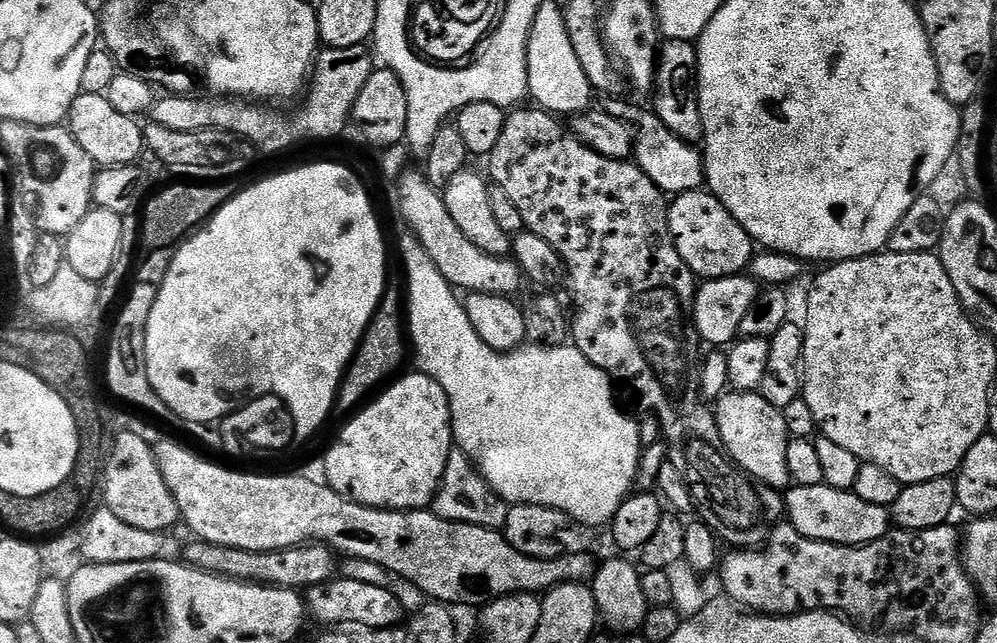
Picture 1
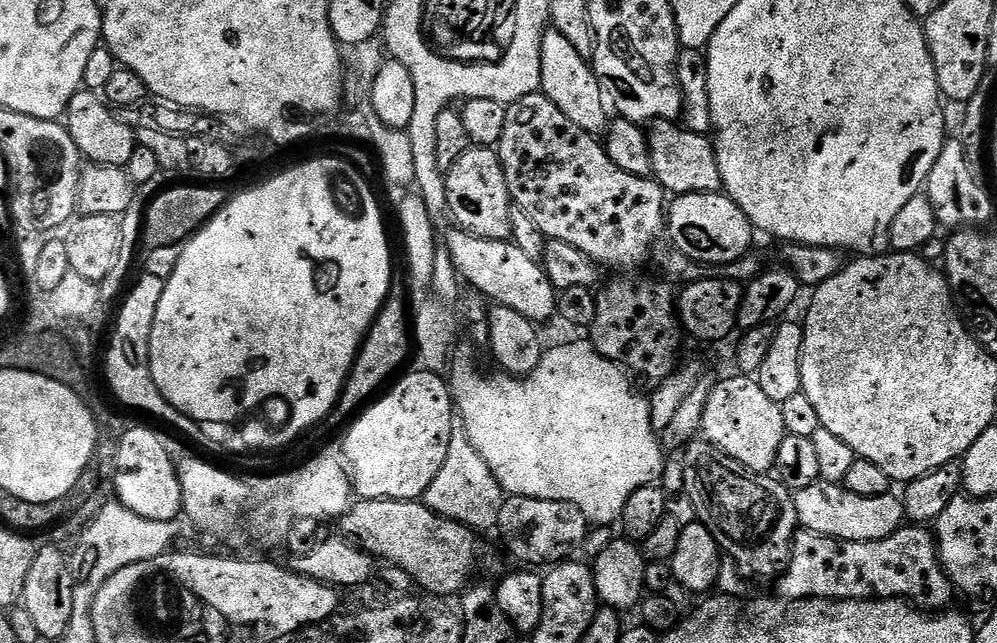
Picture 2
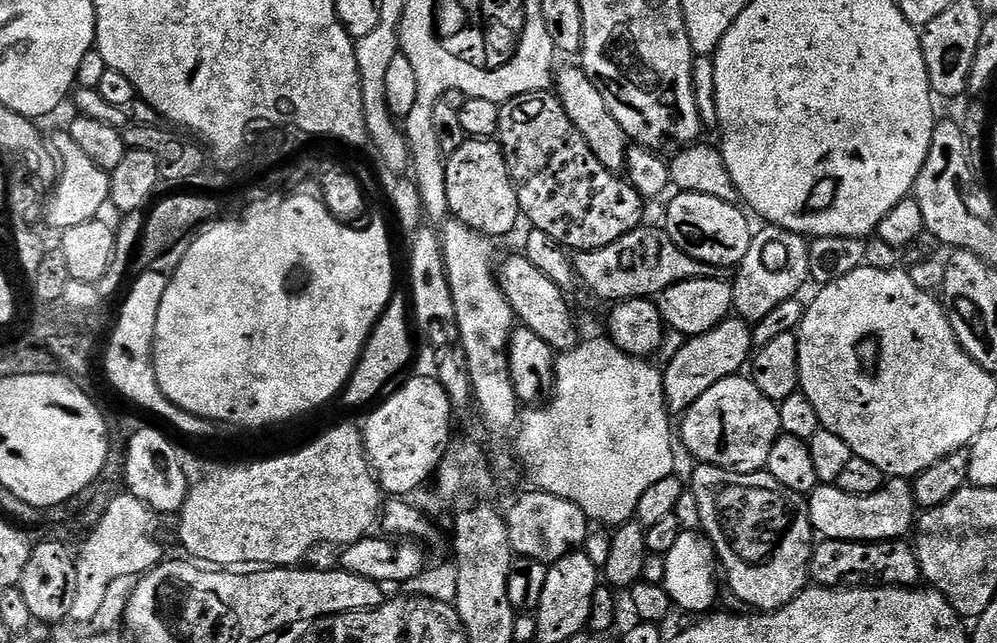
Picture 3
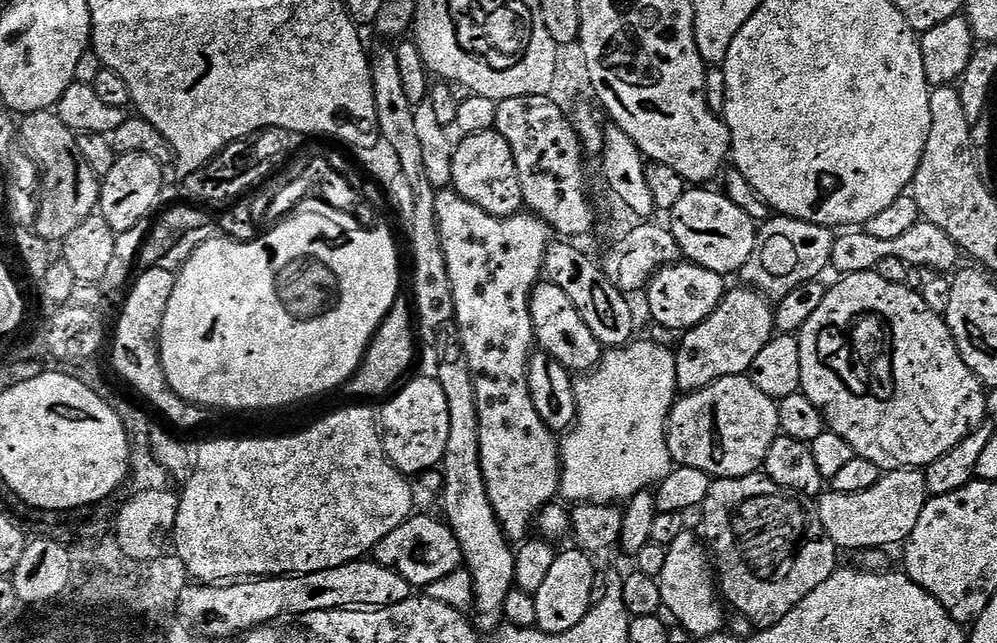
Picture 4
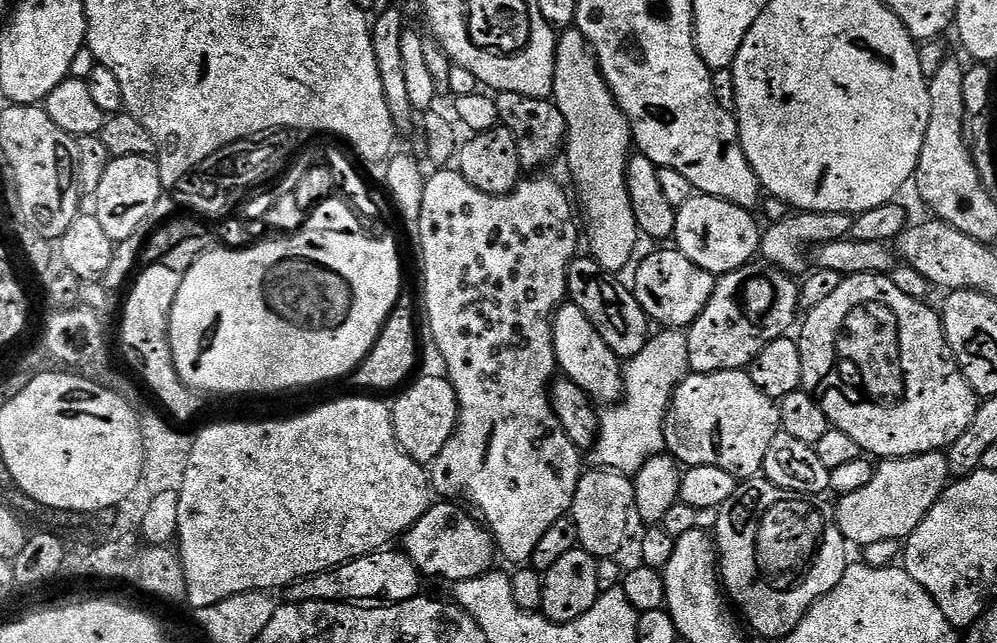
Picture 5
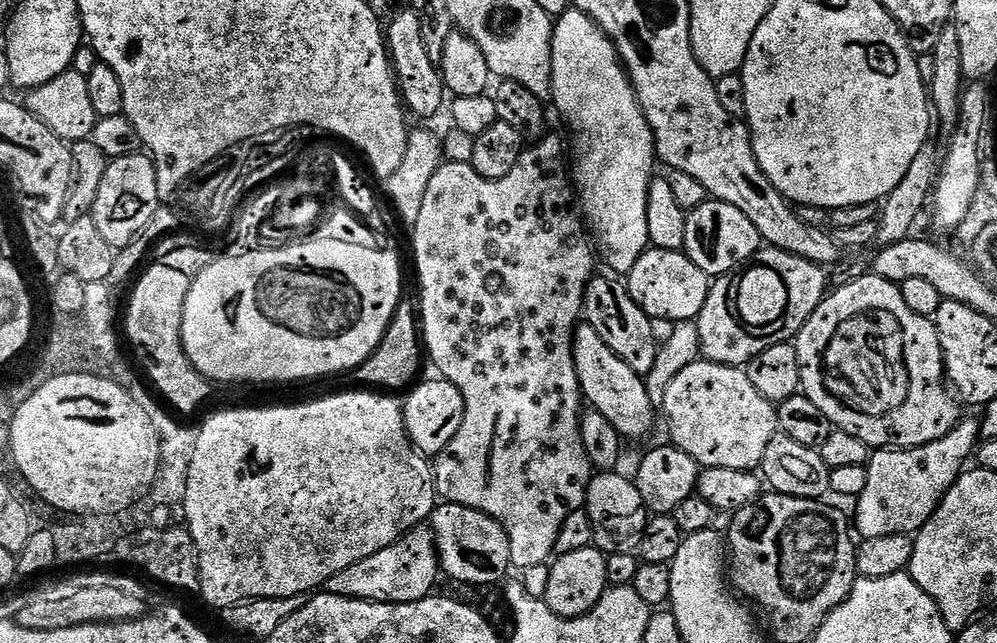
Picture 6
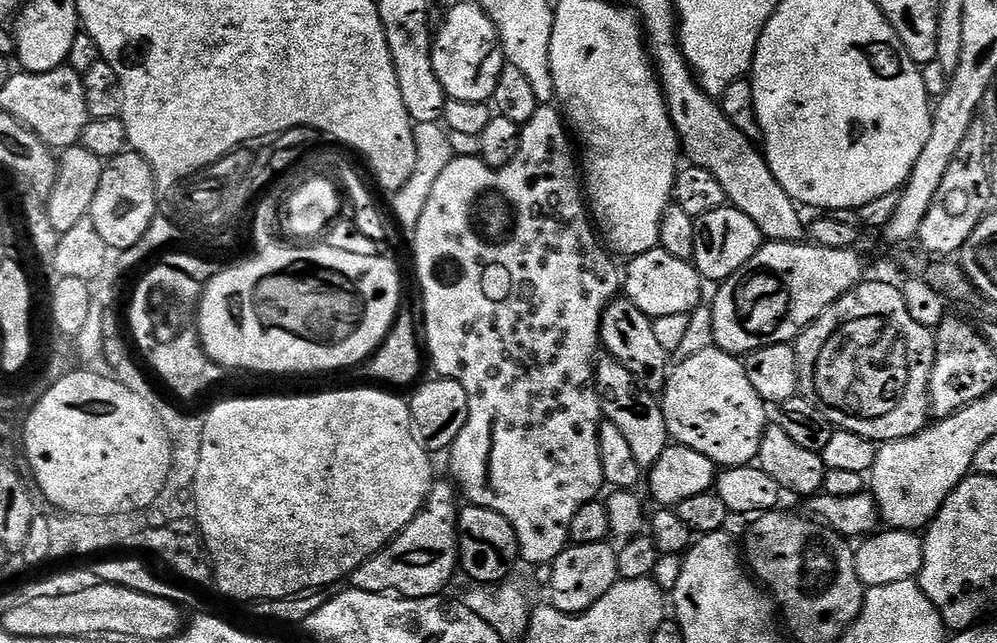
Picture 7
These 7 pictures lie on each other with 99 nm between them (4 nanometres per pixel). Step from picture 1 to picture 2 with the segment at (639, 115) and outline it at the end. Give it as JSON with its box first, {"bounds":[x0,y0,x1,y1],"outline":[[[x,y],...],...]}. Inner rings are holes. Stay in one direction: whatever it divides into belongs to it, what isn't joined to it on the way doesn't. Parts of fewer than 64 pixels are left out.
{"bounds":[647,120,722,197],"outline":[[[657,120],[647,129],[648,154],[652,176],[665,193],[673,197],[689,196],[695,192],[720,192],[722,185],[713,141],[699,136],[671,120]]]}

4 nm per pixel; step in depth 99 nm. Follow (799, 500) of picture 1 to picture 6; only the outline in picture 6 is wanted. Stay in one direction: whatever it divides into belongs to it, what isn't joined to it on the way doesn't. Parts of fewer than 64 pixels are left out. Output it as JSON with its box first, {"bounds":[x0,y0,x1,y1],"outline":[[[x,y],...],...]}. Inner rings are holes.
{"bounds":[855,419,981,540],"outline":[[[961,419],[946,438],[917,448],[876,450],[866,465],[866,490],[855,501],[856,528],[864,540],[885,538],[887,535],[909,535],[920,531],[922,525],[938,510],[942,498],[965,471],[964,460],[971,461],[981,439],[980,420]]]}

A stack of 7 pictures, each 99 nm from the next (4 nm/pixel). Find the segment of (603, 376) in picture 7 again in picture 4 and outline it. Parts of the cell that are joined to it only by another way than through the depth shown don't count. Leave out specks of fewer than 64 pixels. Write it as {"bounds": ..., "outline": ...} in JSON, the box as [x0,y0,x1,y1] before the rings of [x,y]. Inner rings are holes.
{"bounds":[530,282,602,374],"outline":[[[550,282],[537,284],[536,289],[532,291],[530,312],[534,322],[537,345],[546,354],[562,362],[562,366],[569,372],[587,374],[600,365],[602,345],[598,342],[598,338],[594,338],[590,326],[582,322],[582,314],[576,309],[574,302],[570,302],[570,298],[566,298],[566,294],[558,290],[558,286]]]}

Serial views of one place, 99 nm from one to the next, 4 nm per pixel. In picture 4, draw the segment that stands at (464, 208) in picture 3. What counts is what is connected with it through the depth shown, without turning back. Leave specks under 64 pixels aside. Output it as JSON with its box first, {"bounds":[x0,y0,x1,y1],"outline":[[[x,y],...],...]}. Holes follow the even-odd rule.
{"bounds":[450,130,524,218],"outline":[[[495,130],[467,134],[464,141],[450,153],[452,162],[451,187],[466,202],[474,202],[486,214],[506,218],[515,216],[524,208],[522,198],[522,182],[518,178],[518,166],[514,162],[514,150],[510,150],[510,142],[502,138]]]}

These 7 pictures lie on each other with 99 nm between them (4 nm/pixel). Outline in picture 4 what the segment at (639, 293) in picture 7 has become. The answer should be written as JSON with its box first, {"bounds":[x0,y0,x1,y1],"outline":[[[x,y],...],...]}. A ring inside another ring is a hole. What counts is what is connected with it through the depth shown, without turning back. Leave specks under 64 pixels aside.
{"bounds":[646,262,726,334],"outline":[[[677,262],[662,269],[646,289],[648,312],[664,328],[683,334],[698,326],[718,310],[726,291],[725,277],[714,270],[706,270],[691,262]]]}

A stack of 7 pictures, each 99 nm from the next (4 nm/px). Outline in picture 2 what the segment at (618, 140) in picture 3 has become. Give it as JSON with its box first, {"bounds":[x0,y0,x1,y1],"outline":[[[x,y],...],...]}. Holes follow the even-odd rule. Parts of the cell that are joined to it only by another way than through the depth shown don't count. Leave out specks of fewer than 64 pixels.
{"bounds":[540,30,610,133],"outline":[[[548,30],[542,38],[540,62],[540,91],[544,96],[550,98],[550,102],[554,102],[554,106],[558,106],[558,110],[562,110],[562,114],[566,114],[566,118],[570,118],[570,122],[574,122],[574,126],[583,132],[603,133],[610,124],[609,109],[606,107],[606,97],[600,88],[600,81],[596,79],[589,61],[580,56],[578,50],[574,50],[574,46],[562,38],[562,34]]]}

